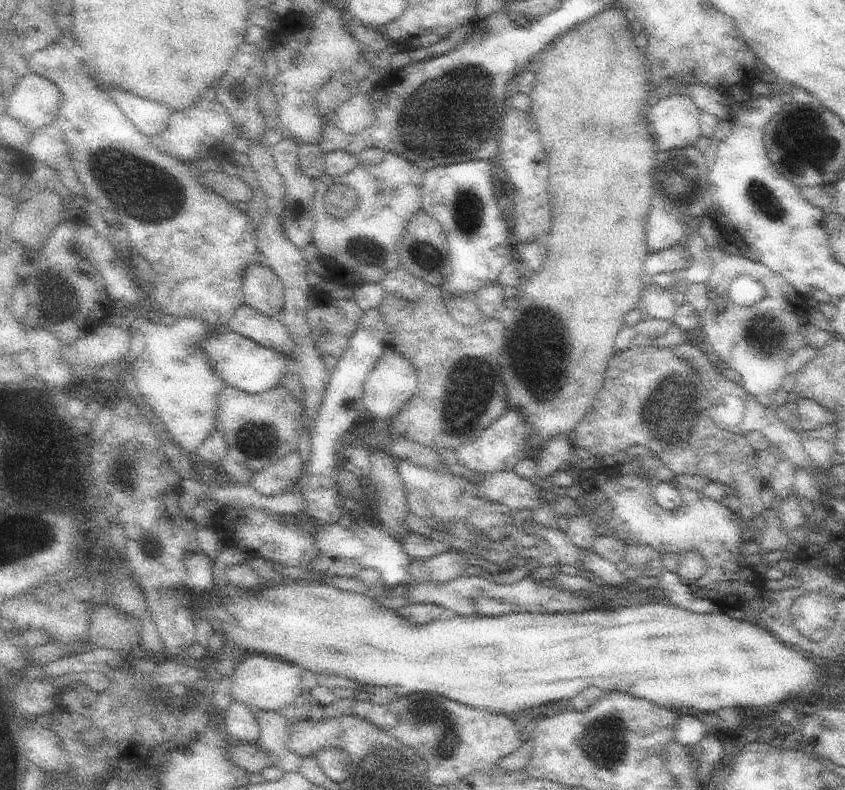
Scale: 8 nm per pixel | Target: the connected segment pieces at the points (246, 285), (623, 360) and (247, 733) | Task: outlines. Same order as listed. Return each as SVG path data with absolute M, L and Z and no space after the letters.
M262 261L246 266L242 280L244 304L264 316L281 321L284 312L285 288L281 278Z
M632 345L624 351L618 350L610 360L605 383L590 412L576 426L571 441L599 457L629 451L631 446L643 444L674 476L698 474L725 484L739 493L741 505L737 512L744 521L758 516L766 518L764 532L756 536L762 558L773 550L786 553L791 540L782 530L780 514L775 508L766 508L760 499L766 481L759 469L757 451L747 436L720 428L706 406L710 406L709 396L698 370L676 356L674 345L662 348Z
M233 700L225 712L223 730L229 738L242 743L258 743L261 735L258 720L248 704L236 700Z

